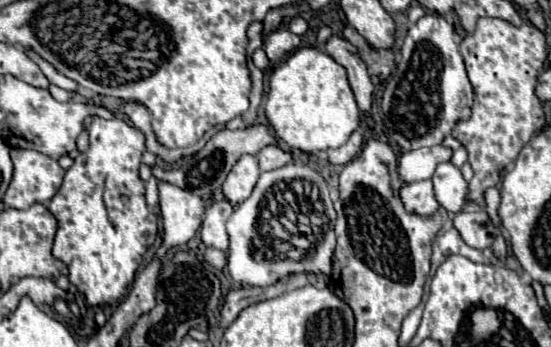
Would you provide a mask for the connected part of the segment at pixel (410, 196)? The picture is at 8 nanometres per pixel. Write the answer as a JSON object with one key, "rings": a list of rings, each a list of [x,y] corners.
{"rings":[[[421,180],[421,182],[413,182],[407,184],[403,190],[399,190],[403,204],[407,208],[407,212],[415,212],[421,216],[431,216],[437,212],[439,202],[435,200],[435,190],[433,190],[433,182],[431,180]]]}

